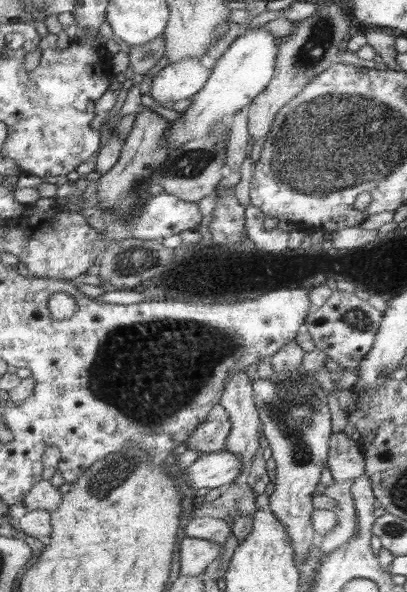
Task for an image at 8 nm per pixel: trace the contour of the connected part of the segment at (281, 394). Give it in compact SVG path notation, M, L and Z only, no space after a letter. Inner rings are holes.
M300 369L279 373L274 371L269 379L253 381L253 389L255 389L255 402L259 407L262 420L262 432L268 439L272 450L271 457L276 462L276 467L271 474L275 487L270 495L269 508L283 521L283 525L287 525L287 533L291 535L295 545L295 562L300 567L300 572L303 572L307 557L309 555L313 557L311 549L319 545L319 537L311 518L316 510L313 494L323 478L323 470L329 458L329 440L334 432L331 407L329 407L329 389L325 389L313 376L304 375Z

